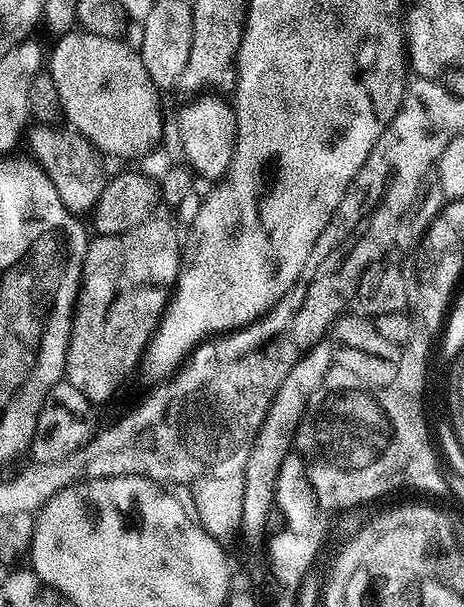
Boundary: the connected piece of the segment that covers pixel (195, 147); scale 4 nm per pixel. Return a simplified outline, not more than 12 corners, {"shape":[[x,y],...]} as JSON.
{"shape":[[205,92],[175,122],[182,155],[209,182],[235,147],[234,107]]}

